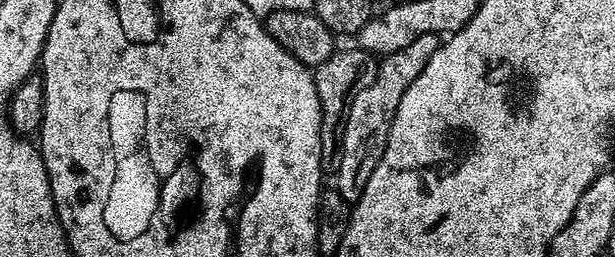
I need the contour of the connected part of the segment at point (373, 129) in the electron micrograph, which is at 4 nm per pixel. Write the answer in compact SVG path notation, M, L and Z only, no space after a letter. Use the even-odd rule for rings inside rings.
M439 34L418 36L414 44L402 48L402 52L383 55L379 59L374 76L374 84L370 88L362 88L358 96L354 96L352 107L346 120L344 147L342 148L342 168L334 175L334 188L349 204L355 204L364 194L366 180L370 180L370 172L378 168L382 160L382 152L386 152L386 140L390 136L390 124L394 120L394 112L398 104L402 104L402 96L406 96L406 88L418 80L418 72L430 64L430 56L438 52L442 41Z

